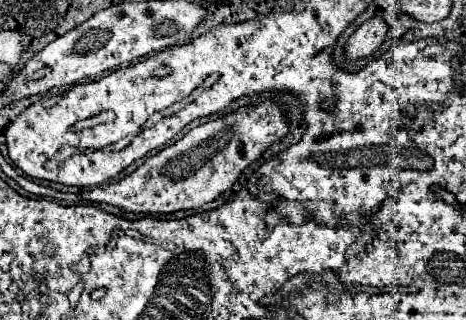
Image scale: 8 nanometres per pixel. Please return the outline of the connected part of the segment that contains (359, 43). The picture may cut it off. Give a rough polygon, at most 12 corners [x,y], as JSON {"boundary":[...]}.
{"boundary":[[381,17],[365,21],[345,45],[349,59],[369,57],[381,47],[387,25]]}

